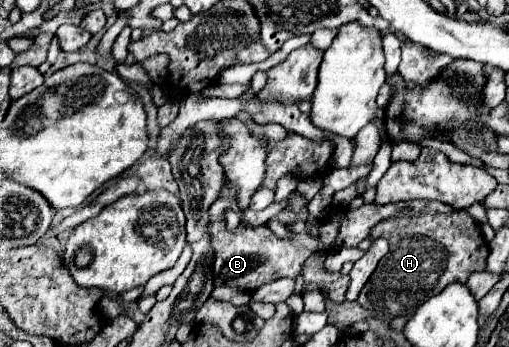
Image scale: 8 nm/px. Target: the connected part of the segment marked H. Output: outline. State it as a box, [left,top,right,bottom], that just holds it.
[357,209,489,331]

